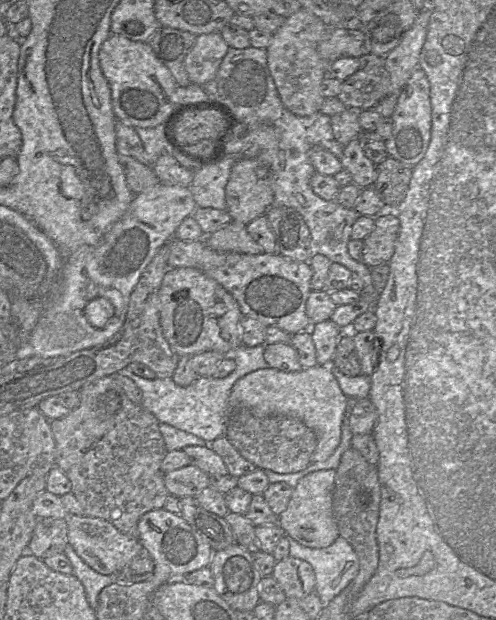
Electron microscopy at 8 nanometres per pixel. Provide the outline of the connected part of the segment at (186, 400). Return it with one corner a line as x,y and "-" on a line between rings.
243,344
224,355
236,362
235,370
224,378
198,377
186,387
177,385
172,377
146,379
136,375
129,367
123,368
120,373
131,378
141,389
142,408
150,411
160,423
167,423
177,429
194,434
208,443
224,436
230,416
228,398
235,382
243,376
257,370
270,367
264,359
266,344
256,347
247,347

